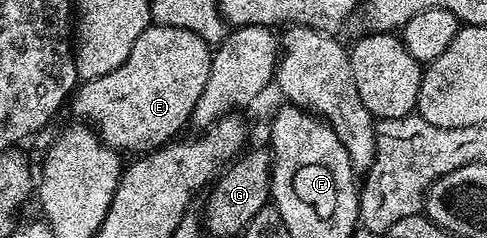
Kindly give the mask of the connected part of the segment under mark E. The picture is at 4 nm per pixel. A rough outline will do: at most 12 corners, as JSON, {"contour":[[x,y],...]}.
{"contour":[[153,22],[127,62],[83,90],[115,90],[139,120],[118,153],[182,135],[214,49],[192,27]]}

